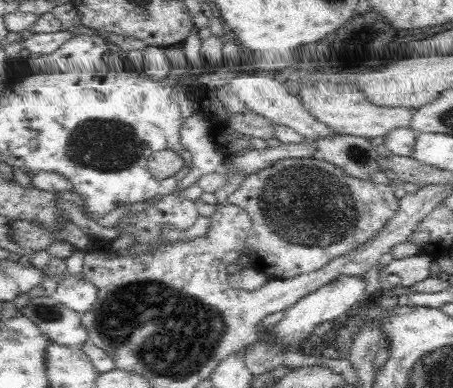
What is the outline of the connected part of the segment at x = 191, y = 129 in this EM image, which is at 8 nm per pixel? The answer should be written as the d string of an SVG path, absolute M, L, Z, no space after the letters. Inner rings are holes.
M201 113L191 114L181 126L181 143L192 153L192 166L187 175L180 179L176 189L191 187L199 177L220 169L225 153L218 151L207 138L206 128L207 119Z

